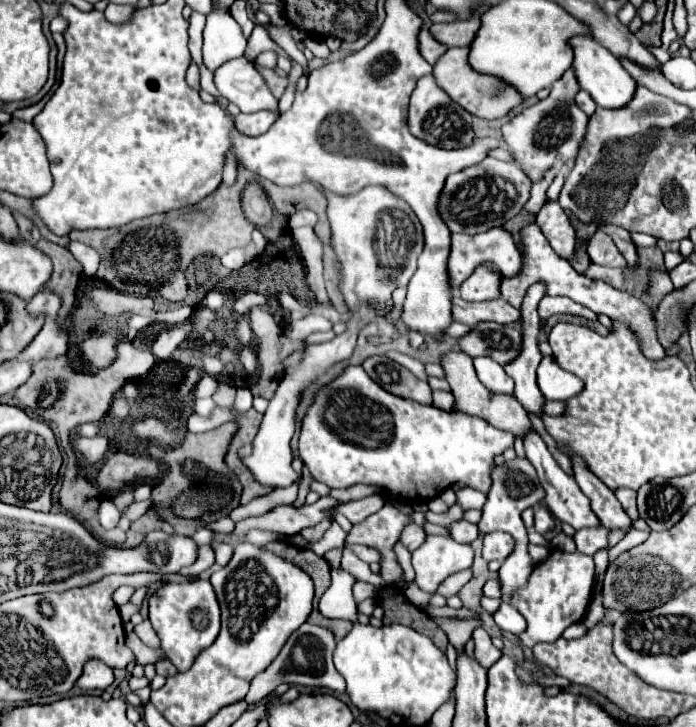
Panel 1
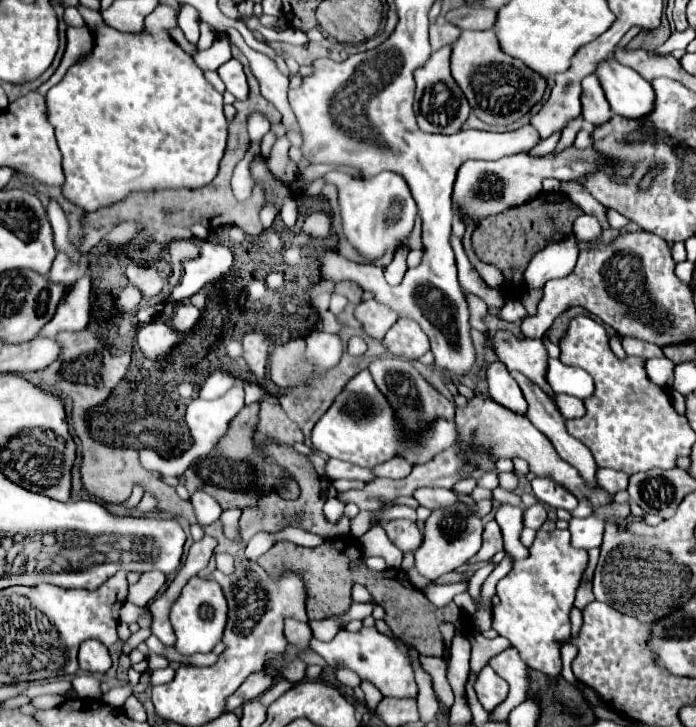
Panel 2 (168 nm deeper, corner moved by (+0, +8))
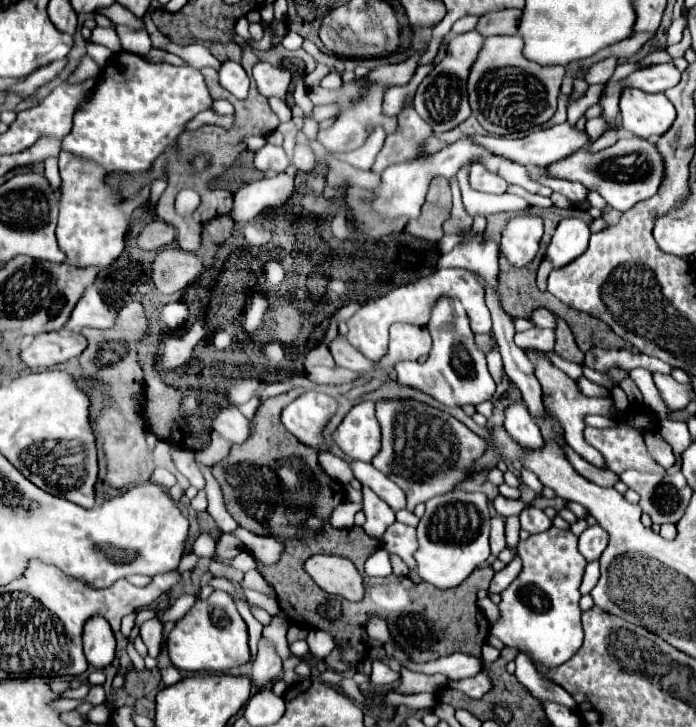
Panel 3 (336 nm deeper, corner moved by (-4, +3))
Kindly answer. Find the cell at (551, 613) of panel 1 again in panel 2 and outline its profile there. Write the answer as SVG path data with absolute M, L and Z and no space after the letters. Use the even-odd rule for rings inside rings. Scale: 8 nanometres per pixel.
M539 530L529 546L529 556L515 562L511 574L497 584L499 604L493 606L491 628L519 650L529 668L543 672L551 680L557 680L563 670L561 644L571 636L569 612L587 560L585 550L571 546L569 530Z

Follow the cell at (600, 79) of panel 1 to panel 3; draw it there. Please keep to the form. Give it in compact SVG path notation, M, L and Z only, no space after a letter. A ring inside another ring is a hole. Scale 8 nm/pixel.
M627 87L621 95L621 127L637 137L663 135L675 119L675 107L665 93L645 93Z

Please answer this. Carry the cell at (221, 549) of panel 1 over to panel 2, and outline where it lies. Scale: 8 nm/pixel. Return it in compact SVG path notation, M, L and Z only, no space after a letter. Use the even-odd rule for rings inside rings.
M217 554L217 570L231 574L235 570L235 558L231 554Z

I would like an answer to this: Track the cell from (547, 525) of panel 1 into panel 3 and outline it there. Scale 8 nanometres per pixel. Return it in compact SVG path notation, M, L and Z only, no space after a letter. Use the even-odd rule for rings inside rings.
M527 505L521 511L519 519L521 519L521 529L525 529L529 533L543 533L551 527L551 519L541 509L531 507L531 505Z

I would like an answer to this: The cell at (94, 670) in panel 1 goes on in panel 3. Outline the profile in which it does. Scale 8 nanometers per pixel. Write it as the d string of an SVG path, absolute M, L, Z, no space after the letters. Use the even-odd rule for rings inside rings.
M93 617L83 629L83 651L87 663L97 669L105 669L115 659L115 637L109 623L101 617Z

